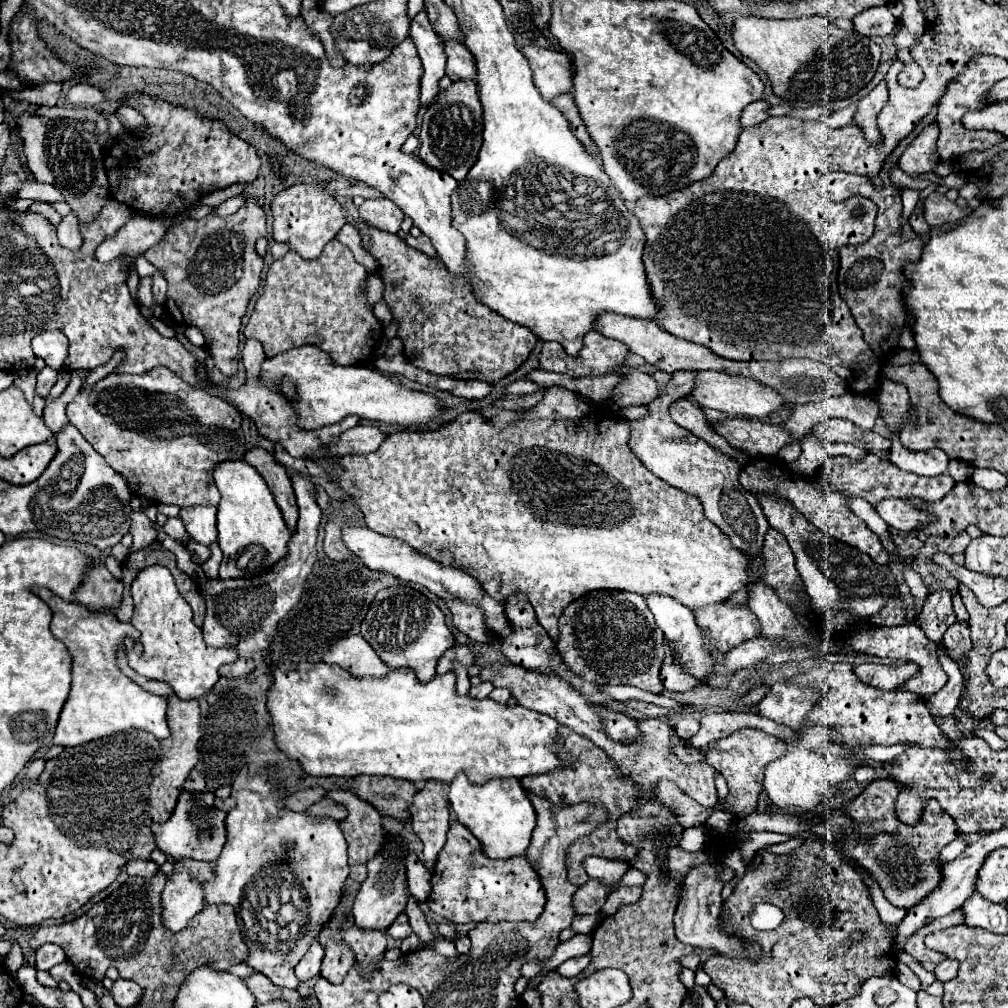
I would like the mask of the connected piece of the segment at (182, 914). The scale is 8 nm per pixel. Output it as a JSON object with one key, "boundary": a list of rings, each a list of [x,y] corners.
{"boundary":[[[180,860],[162,892],[162,922],[172,932],[180,932],[204,908],[204,884],[214,880],[214,868],[208,862]]]}

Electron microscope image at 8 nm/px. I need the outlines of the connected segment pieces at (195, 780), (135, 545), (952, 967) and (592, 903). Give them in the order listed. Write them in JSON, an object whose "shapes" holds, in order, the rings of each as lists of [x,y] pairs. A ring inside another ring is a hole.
{"shapes":[[[[192,770],[188,780],[184,782],[184,790],[190,790],[190,792],[198,792],[198,790],[206,790],[206,782],[204,782],[204,776],[198,772],[198,770]]],[[[136,512],[136,540],[130,546],[130,552],[138,552],[140,548],[148,546],[152,540],[156,540],[154,524],[146,518],[146,514]]],[[[946,958],[944,962],[940,962],[940,964],[936,966],[934,974],[936,974],[936,978],[938,978],[938,980],[946,982],[946,980],[952,980],[952,978],[956,978],[958,966],[960,966],[958,961],[952,960],[952,958]]],[[[590,878],[576,890],[572,904],[576,908],[576,914],[598,914],[606,898],[608,898],[608,886],[598,878]]]]}

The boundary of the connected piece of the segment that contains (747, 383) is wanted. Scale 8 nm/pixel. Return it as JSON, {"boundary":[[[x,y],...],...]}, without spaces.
{"boundary":[[[716,370],[698,372],[698,380],[696,380],[696,386],[694,386],[692,394],[706,408],[714,408],[714,410],[726,412],[730,416],[756,418],[756,420],[766,420],[772,412],[776,412],[778,408],[786,406],[784,396],[780,392],[776,392],[774,388],[768,388],[766,384],[760,384],[754,378],[730,376],[726,372],[716,372]]]}

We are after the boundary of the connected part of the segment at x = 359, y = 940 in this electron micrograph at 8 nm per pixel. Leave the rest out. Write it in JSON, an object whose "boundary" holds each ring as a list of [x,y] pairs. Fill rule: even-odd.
{"boundary":[[[352,924],[344,932],[344,940],[354,950],[356,962],[364,964],[366,972],[370,972],[374,960],[384,958],[384,952],[386,952],[386,932],[384,930],[378,930],[378,928],[366,930],[366,928]]]}

